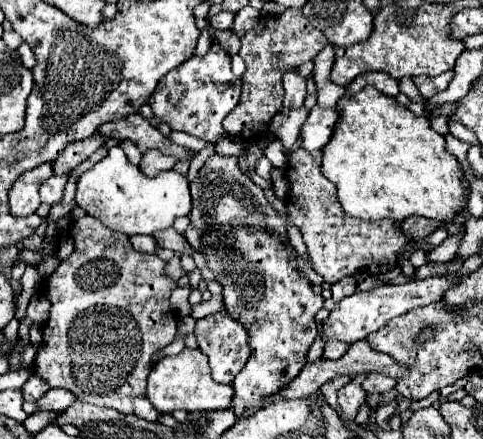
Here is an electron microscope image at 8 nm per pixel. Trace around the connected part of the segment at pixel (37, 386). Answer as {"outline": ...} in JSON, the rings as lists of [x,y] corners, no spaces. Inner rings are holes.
{"outline":[[[30,377],[30,379],[22,385],[22,395],[24,395],[26,401],[36,401],[36,399],[40,399],[48,389],[50,389],[50,387],[46,387],[46,383],[42,383],[42,379],[38,381],[38,379]]]}

